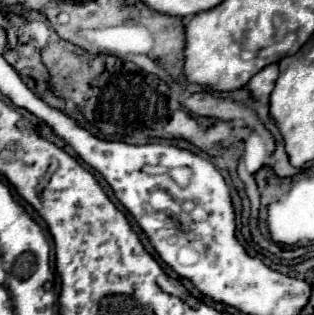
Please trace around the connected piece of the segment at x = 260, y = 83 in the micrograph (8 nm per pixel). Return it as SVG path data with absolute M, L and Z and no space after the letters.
M270 64L264 70L260 70L250 82L248 82L248 90L254 98L262 98L268 96L274 88L274 82L278 78L278 64Z

